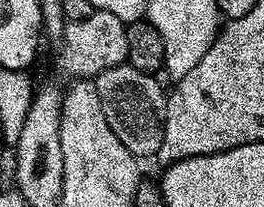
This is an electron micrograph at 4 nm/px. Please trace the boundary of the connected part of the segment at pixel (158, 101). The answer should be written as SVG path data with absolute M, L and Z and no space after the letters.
M130 63L119 64L113 68L102 70L96 77L98 98L102 98L102 110L106 113L106 122L110 122L110 130L118 134L118 142L126 146L133 156L155 157L162 146L164 137L164 105L165 89L160 89L155 75L134 70Z

